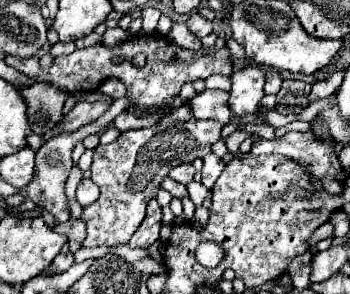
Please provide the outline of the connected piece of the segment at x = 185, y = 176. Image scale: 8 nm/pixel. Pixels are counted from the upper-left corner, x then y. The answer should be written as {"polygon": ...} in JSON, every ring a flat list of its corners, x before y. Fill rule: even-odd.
{"polygon":[[182,164,182,166,176,166,176,168,172,168,170,170,170,178,172,180,176,180,176,182,180,182,180,184,184,184,184,186,188,186,190,182,192,182,192,178,194,178,194,166,192,164]]}

